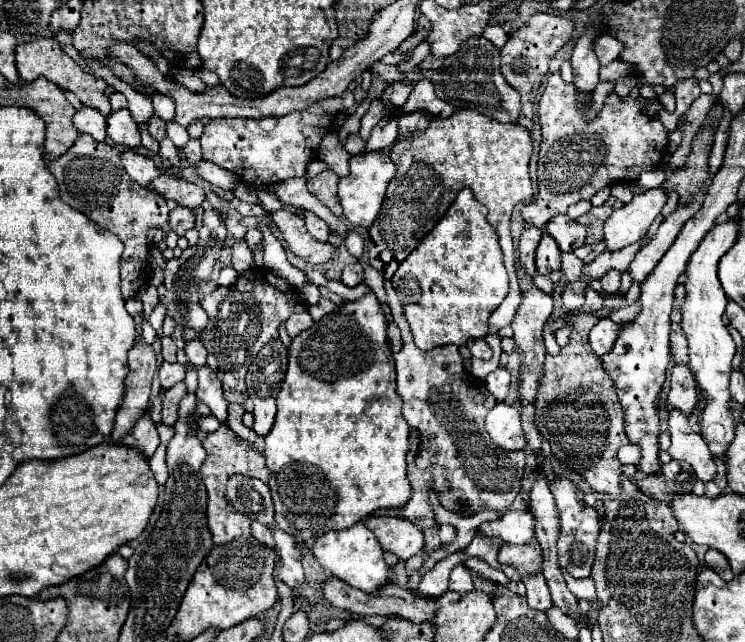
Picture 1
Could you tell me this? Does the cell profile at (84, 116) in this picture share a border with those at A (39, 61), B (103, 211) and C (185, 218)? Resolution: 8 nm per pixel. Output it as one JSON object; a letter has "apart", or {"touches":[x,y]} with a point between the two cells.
{"A":{"touches":[96,110]},"B":{"touches":[92,137]},"C":"apart"}

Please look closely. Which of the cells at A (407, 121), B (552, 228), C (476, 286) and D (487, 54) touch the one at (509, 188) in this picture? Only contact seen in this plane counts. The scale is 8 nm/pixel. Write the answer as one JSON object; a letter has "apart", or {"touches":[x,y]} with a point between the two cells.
{"A":{"touches":[416,130]},"B":"apart","C":{"touches":[446,213]},"D":{"touches":[487,116]}}

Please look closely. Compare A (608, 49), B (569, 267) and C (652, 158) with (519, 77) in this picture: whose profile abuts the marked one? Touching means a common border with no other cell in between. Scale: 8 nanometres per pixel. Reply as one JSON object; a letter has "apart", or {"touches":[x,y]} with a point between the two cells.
{"A":"apart","B":"apart","C":{"touches":[539,97]}}

